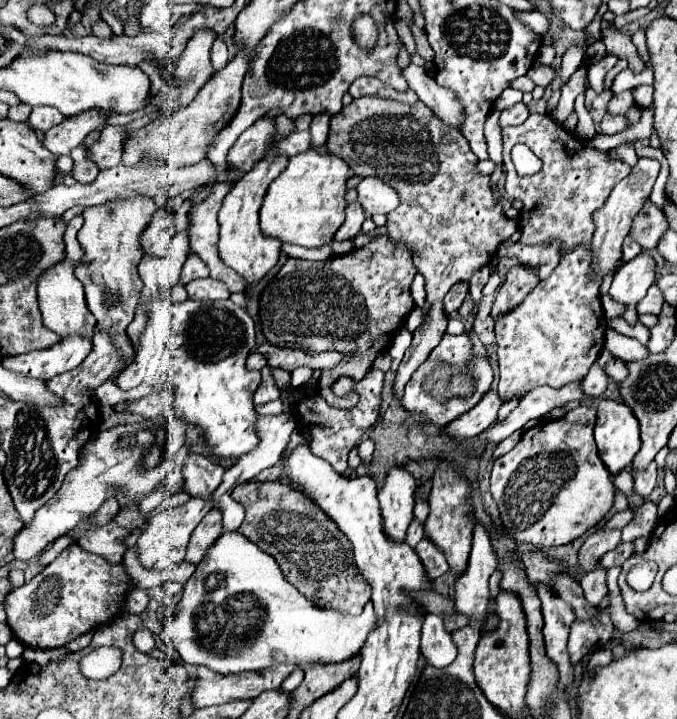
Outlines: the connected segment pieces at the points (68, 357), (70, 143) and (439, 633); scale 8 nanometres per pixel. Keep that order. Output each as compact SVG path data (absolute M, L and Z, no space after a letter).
M71 336L47 350L3 358L3 366L29 378L51 380L53 376L69 372L75 366L79 366L89 356L91 348L91 340L75 340L75 336Z
M87 112L87 116L75 116L73 120L65 120L59 126L53 126L45 132L43 145L49 152L63 156L69 154L75 146L79 146L89 132L93 132L99 124L105 120L99 120L95 112Z
M427 614L421 628L421 656L429 666L449 666L457 658L457 646L443 632L443 622L435 614Z

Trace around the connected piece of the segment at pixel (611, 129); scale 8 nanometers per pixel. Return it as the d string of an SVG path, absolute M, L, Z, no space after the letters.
M605 116L603 122L601 122L601 130L603 134L615 134L615 132L621 132L627 128L627 120L623 116Z

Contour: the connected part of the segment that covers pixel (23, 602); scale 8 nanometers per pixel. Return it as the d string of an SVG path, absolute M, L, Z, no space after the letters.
M77 544L65 548L41 574L13 590L5 600L7 624L29 648L61 648L77 636L105 626L121 612L121 604L131 590L129 578L121 564L111 566L105 558L81 550Z

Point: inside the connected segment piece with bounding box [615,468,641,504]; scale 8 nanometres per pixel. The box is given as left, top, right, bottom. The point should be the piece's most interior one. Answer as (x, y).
(623, 481)

